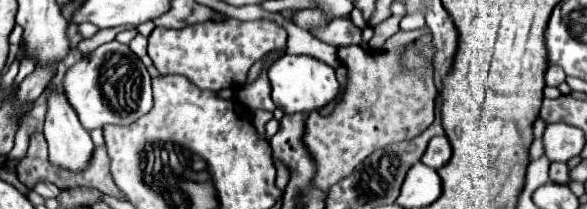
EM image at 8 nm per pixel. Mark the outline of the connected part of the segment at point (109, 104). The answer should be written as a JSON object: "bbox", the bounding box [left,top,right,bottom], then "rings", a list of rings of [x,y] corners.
{"bbox":[64,40,152,130],"rings":[[[112,40],[74,64],[64,78],[64,92],[86,130],[104,124],[132,124],[152,110],[152,78],[142,60],[124,44]]]}

